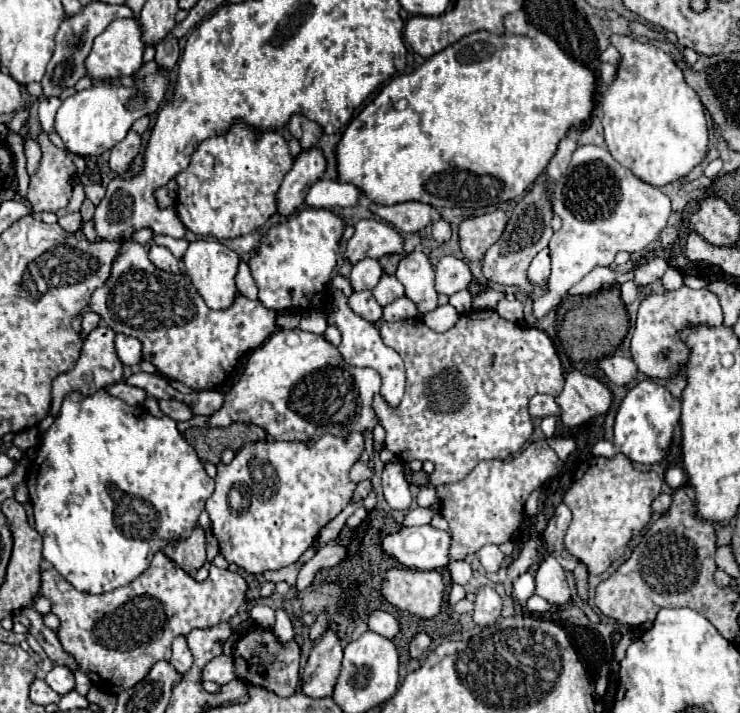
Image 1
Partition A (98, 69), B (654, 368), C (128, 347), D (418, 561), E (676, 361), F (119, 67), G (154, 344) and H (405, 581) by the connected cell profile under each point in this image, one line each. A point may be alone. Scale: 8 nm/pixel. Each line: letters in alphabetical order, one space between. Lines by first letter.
A F
B E
C
D
G
H

